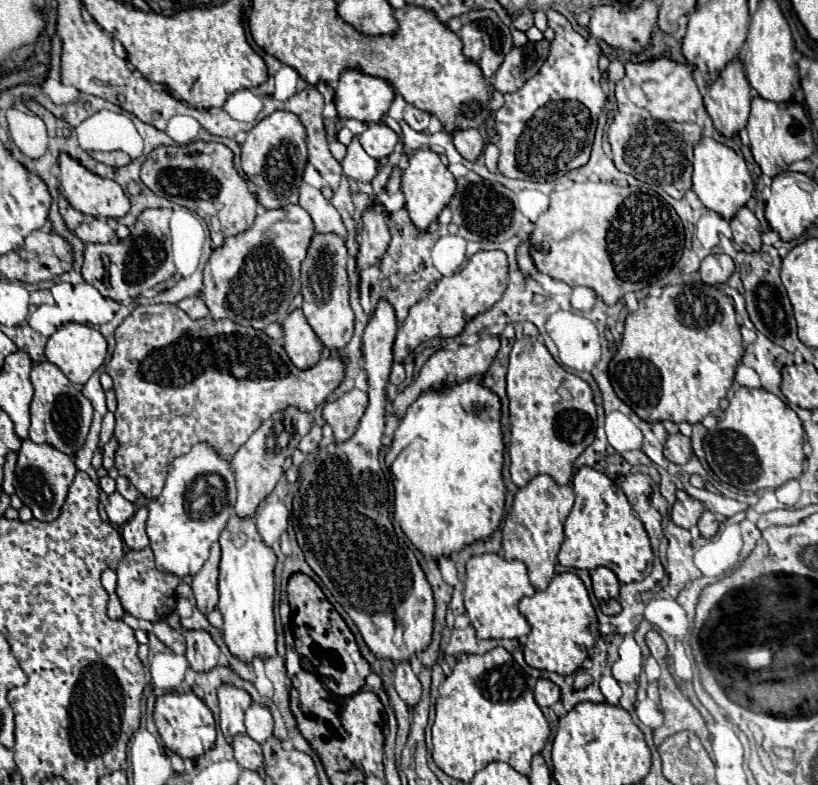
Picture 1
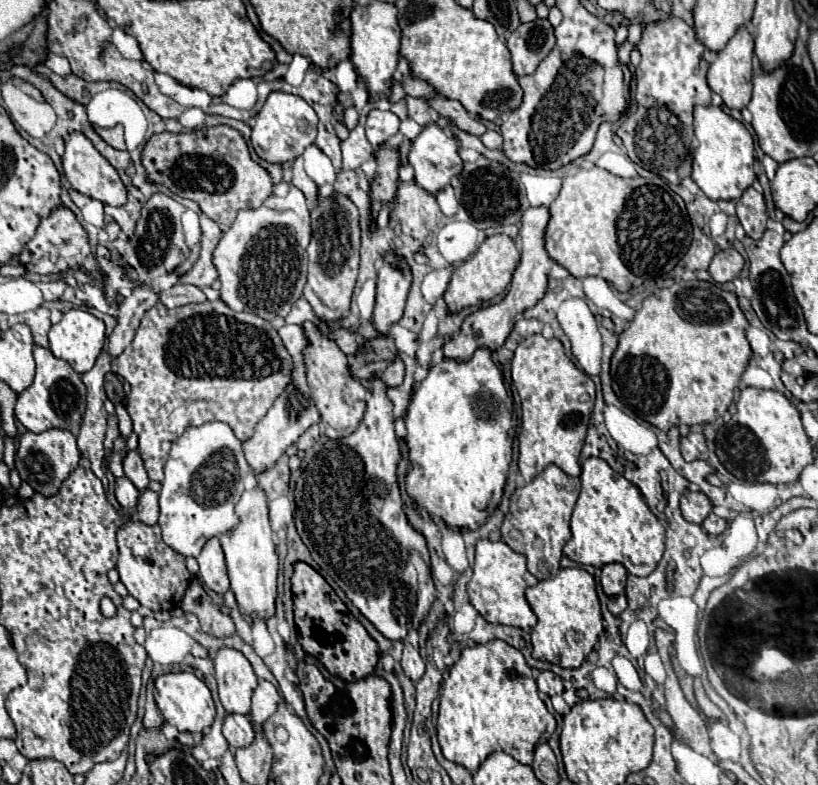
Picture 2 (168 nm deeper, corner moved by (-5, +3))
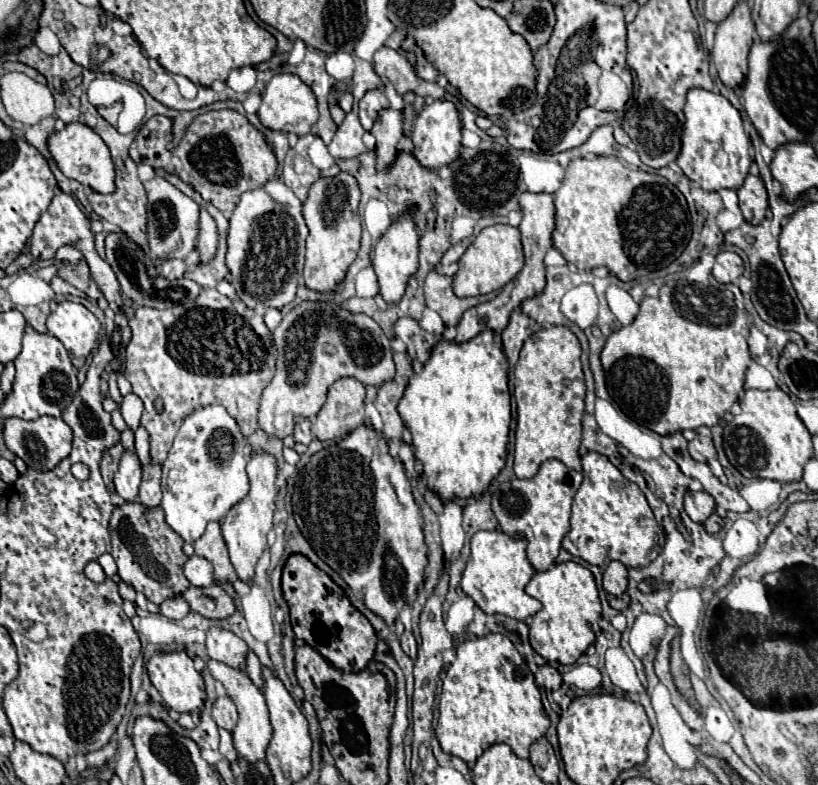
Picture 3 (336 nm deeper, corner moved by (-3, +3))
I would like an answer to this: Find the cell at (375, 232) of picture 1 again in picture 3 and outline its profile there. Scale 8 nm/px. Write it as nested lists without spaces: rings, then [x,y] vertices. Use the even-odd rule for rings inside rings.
[[[396,110],[380,112],[374,122],[372,136],[376,138],[376,170],[388,168],[398,156],[398,142],[402,138],[402,114]]]

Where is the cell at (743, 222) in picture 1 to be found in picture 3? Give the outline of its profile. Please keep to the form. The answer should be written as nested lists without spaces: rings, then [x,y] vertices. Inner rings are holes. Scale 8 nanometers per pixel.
[[[748,176],[738,190],[738,200],[740,200],[740,210],[744,214],[744,220],[758,226],[768,210],[768,196],[764,182],[758,176]]]

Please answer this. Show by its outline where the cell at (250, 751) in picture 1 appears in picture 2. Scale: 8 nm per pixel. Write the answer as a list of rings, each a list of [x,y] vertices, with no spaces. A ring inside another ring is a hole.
[[[226,714],[222,734],[232,748],[244,748],[254,740],[250,720],[242,714]]]

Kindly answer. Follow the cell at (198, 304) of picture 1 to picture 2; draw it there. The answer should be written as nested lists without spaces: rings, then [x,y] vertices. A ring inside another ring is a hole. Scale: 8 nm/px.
[[[176,284],[168,290],[164,290],[160,294],[160,302],[166,308],[176,308],[176,306],[186,306],[192,302],[204,302],[206,296],[198,286],[190,286],[190,284]]]

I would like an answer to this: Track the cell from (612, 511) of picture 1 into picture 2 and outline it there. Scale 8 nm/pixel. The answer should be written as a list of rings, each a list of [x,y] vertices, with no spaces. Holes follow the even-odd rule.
[[[586,458],[580,480],[582,490],[572,512],[572,538],[564,546],[564,554],[578,564],[602,568],[618,562],[634,576],[648,576],[664,554],[664,528],[646,506],[644,496],[602,458]]]

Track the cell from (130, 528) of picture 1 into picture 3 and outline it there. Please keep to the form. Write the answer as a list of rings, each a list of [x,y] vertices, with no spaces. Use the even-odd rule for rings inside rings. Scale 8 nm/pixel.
[[[144,466],[142,474],[142,484],[140,484],[140,496],[138,502],[144,508],[158,508],[162,500],[162,490],[160,490],[160,466]]]

